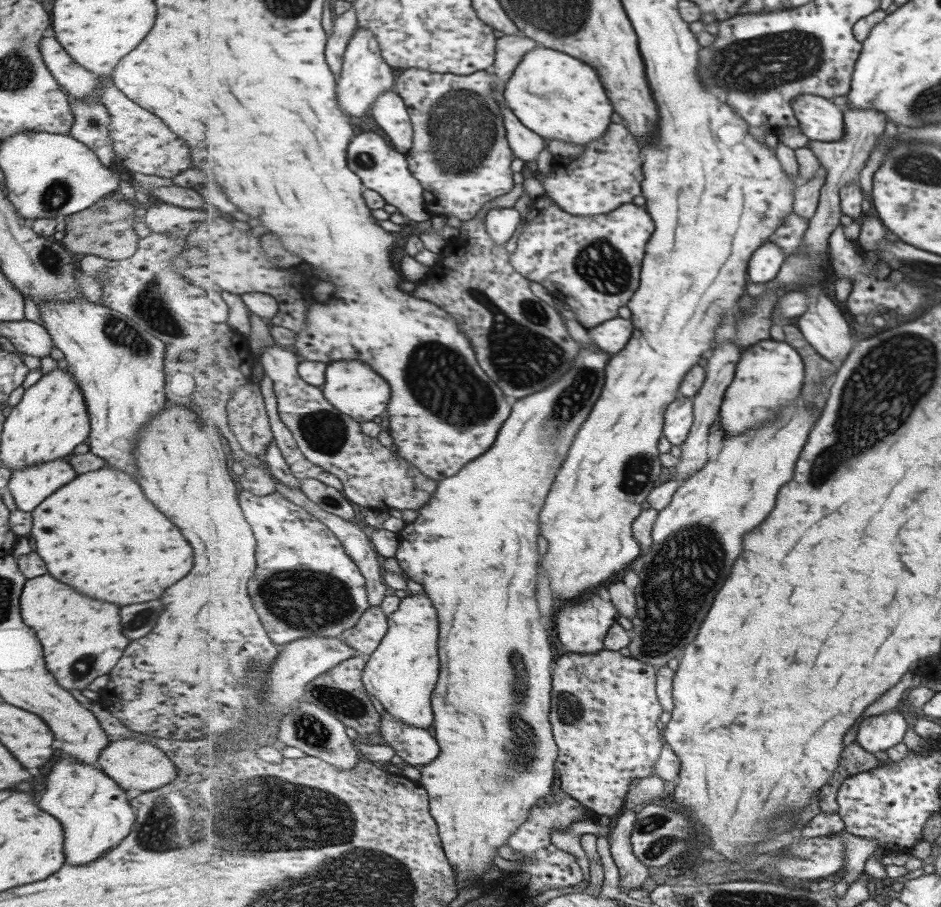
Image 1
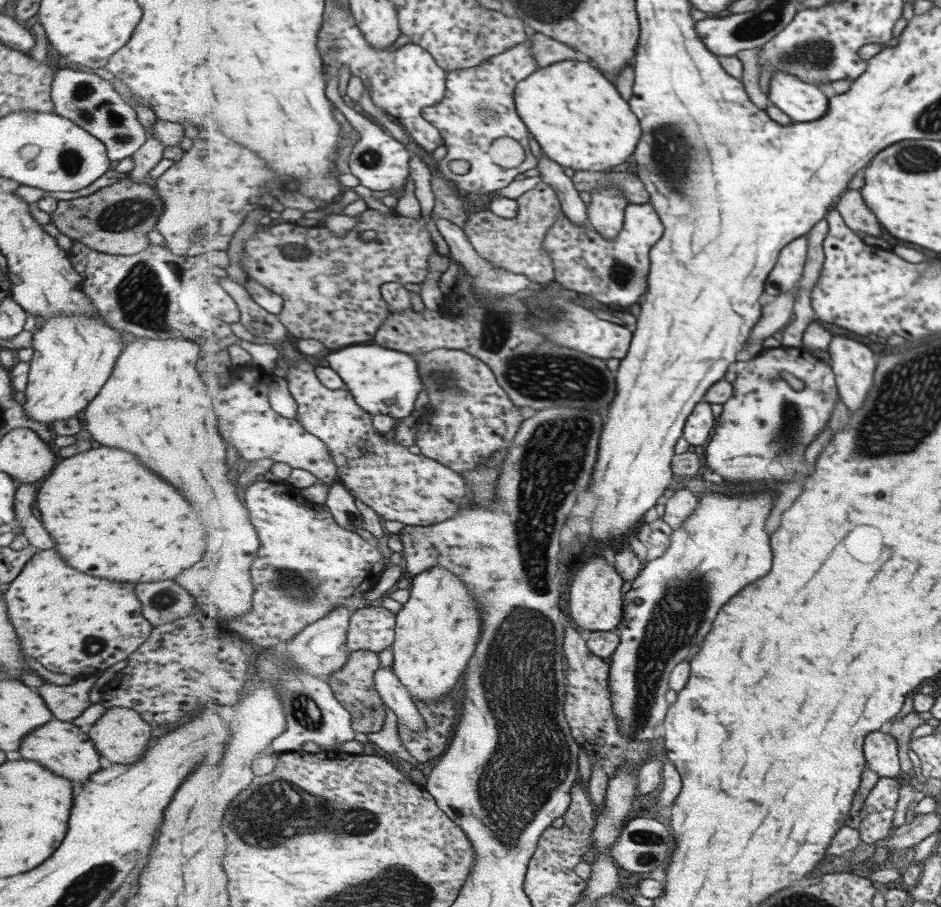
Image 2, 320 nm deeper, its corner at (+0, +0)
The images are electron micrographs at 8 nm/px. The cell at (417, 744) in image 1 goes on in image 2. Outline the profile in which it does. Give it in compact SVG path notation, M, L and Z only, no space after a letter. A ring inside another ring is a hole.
M392 665L382 667L376 673L376 689L380 692L387 707L392 708L401 725L421 732L426 729L426 720L416 705L415 698L409 689L393 672Z

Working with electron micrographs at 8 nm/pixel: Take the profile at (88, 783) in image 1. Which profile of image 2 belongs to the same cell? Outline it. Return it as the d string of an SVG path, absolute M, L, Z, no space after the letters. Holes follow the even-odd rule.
M55 718L25 734L17 752L19 752L19 756L23 756L27 760L35 760L41 766L45 766L47 770L53 770L55 774L61 774L63 778L73 782L75 787L85 784L91 773L101 769L99 761L97 761L99 760L98 752L89 740L87 733L79 731L79 727L70 722L63 722Z

